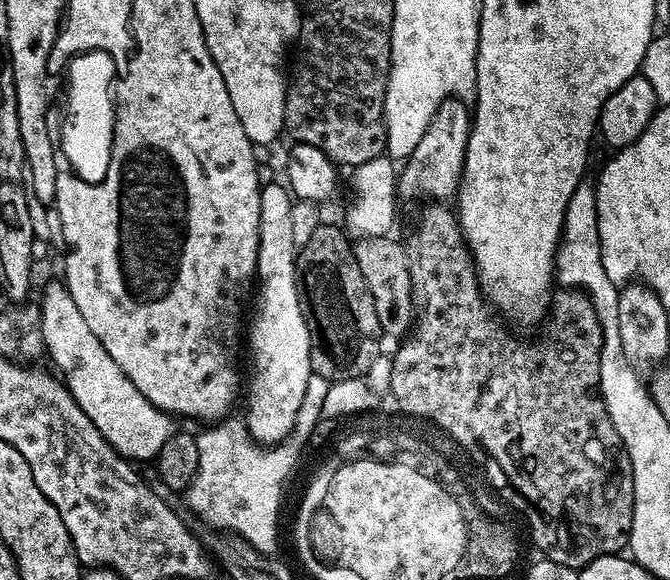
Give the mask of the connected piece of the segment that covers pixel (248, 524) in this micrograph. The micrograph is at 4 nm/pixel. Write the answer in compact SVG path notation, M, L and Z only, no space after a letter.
M225 418L215 426L208 426L204 433L196 436L198 442L198 470L192 484L186 489L188 508L196 516L201 516L213 529L236 532L250 546L260 552L275 553L276 527L280 524L280 487L288 484L290 477L280 468L268 470L268 462L262 454L262 446L257 444L243 427L232 428L231 419Z

